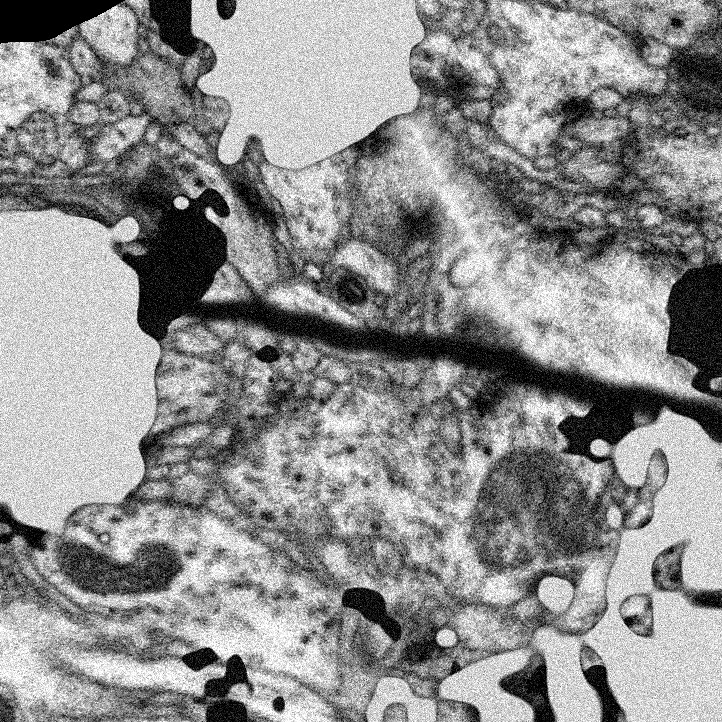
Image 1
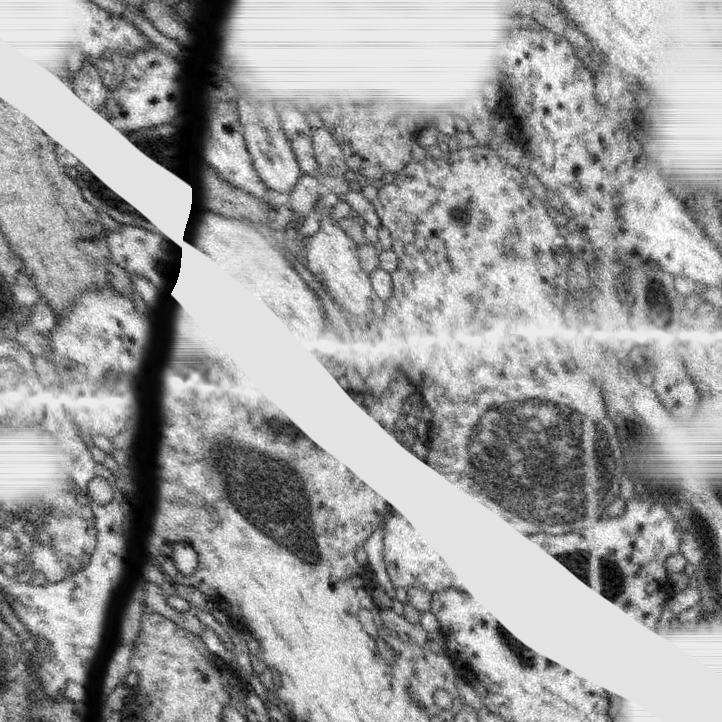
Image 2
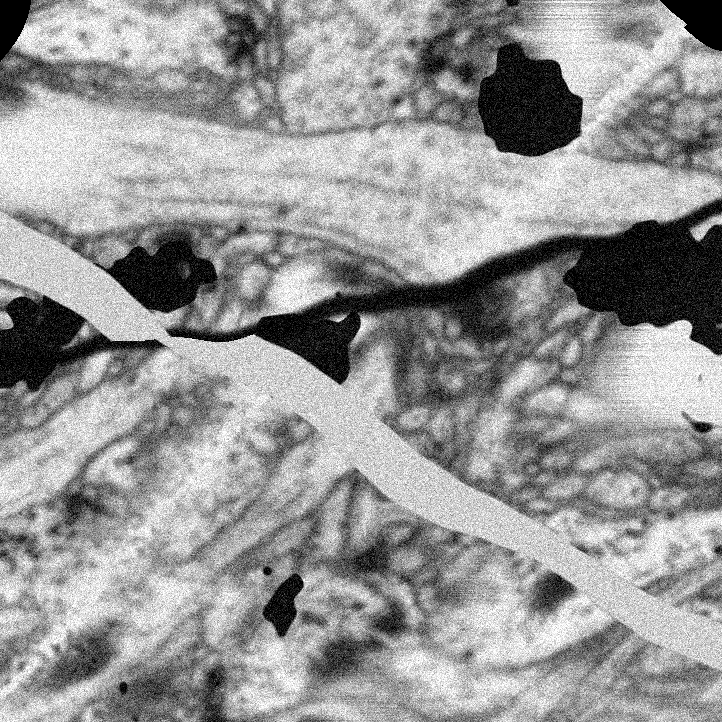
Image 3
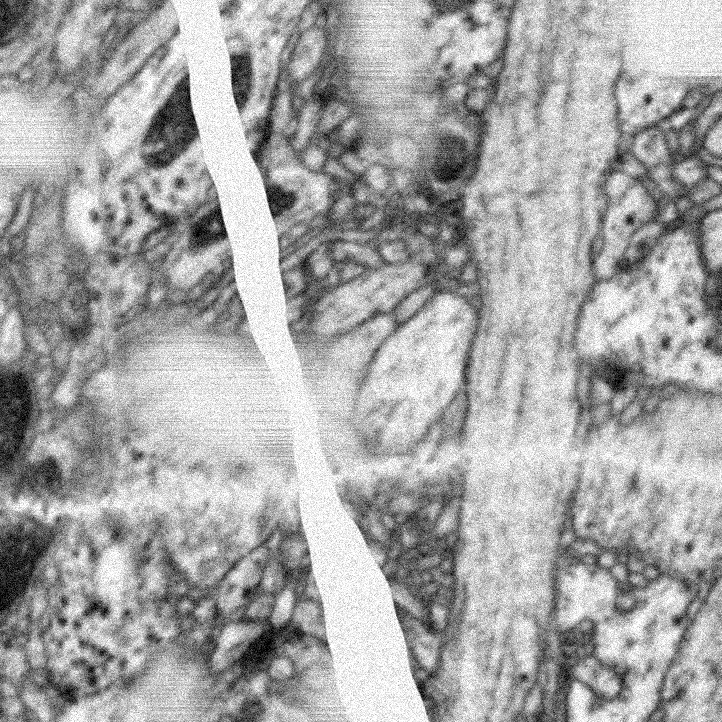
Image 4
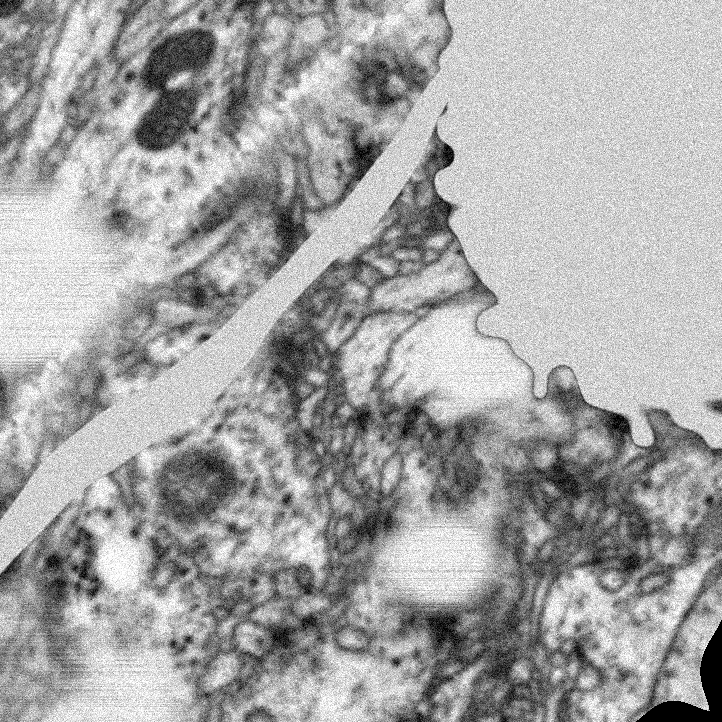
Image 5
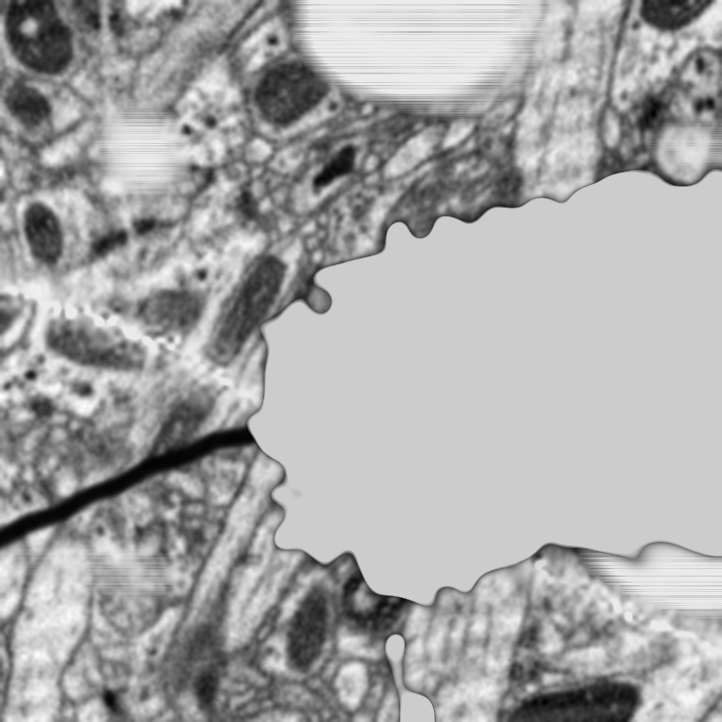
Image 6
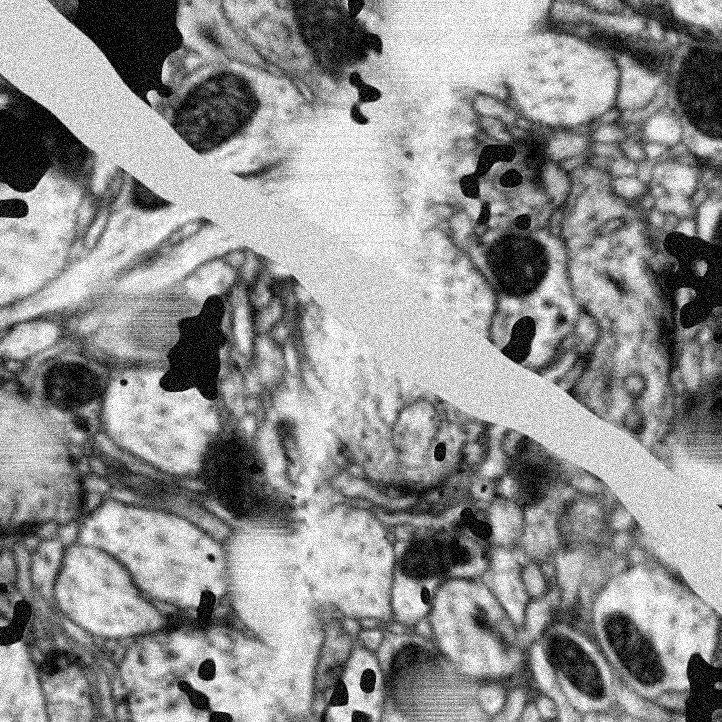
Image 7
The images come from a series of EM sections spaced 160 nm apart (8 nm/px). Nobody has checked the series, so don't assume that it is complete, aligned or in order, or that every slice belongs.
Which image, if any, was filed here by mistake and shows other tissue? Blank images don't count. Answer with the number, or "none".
7

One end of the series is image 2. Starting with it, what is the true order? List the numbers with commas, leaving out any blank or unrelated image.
2, 1, 5, 4, 3, 6

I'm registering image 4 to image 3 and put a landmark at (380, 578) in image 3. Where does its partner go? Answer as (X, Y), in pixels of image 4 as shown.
(159, 277)

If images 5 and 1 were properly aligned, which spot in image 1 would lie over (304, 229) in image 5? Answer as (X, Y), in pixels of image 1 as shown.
(280, 411)

